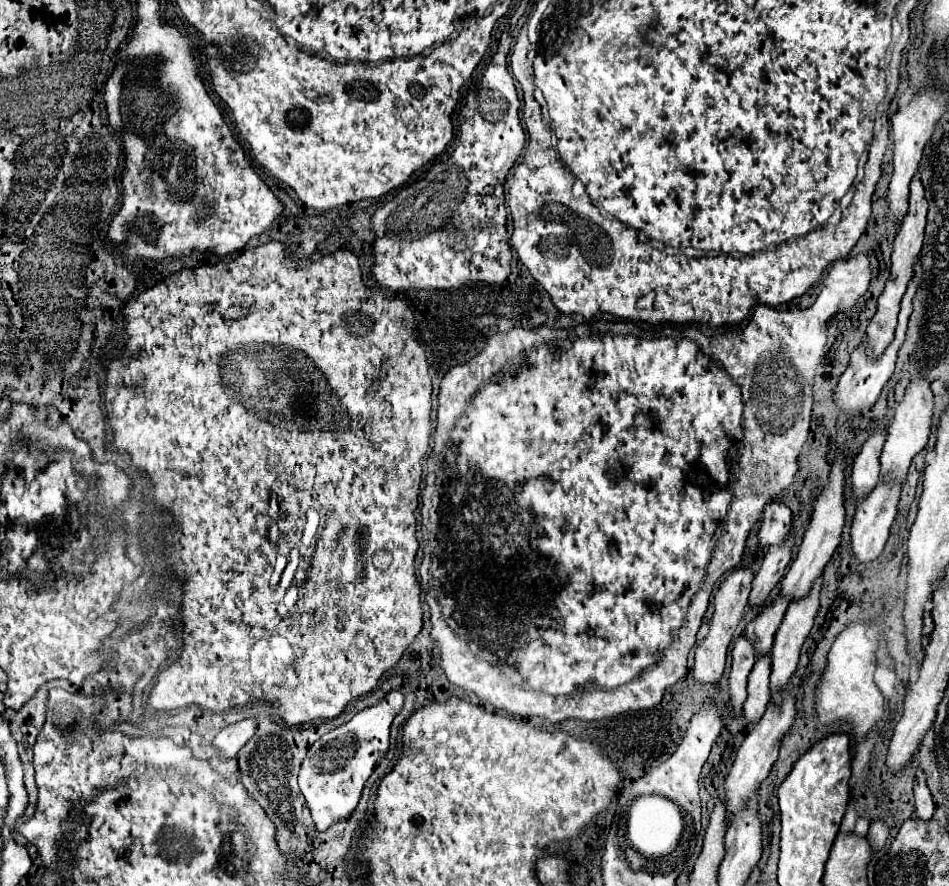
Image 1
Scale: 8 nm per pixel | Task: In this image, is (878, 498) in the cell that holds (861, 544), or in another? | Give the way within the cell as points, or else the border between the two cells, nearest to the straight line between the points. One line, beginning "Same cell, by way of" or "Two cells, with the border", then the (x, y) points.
Same cell, by way of (869, 528)

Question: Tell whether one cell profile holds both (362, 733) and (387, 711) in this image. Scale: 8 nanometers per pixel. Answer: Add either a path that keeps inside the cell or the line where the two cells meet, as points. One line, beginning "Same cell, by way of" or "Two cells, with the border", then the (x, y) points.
Same cell, by way of (375, 721)

